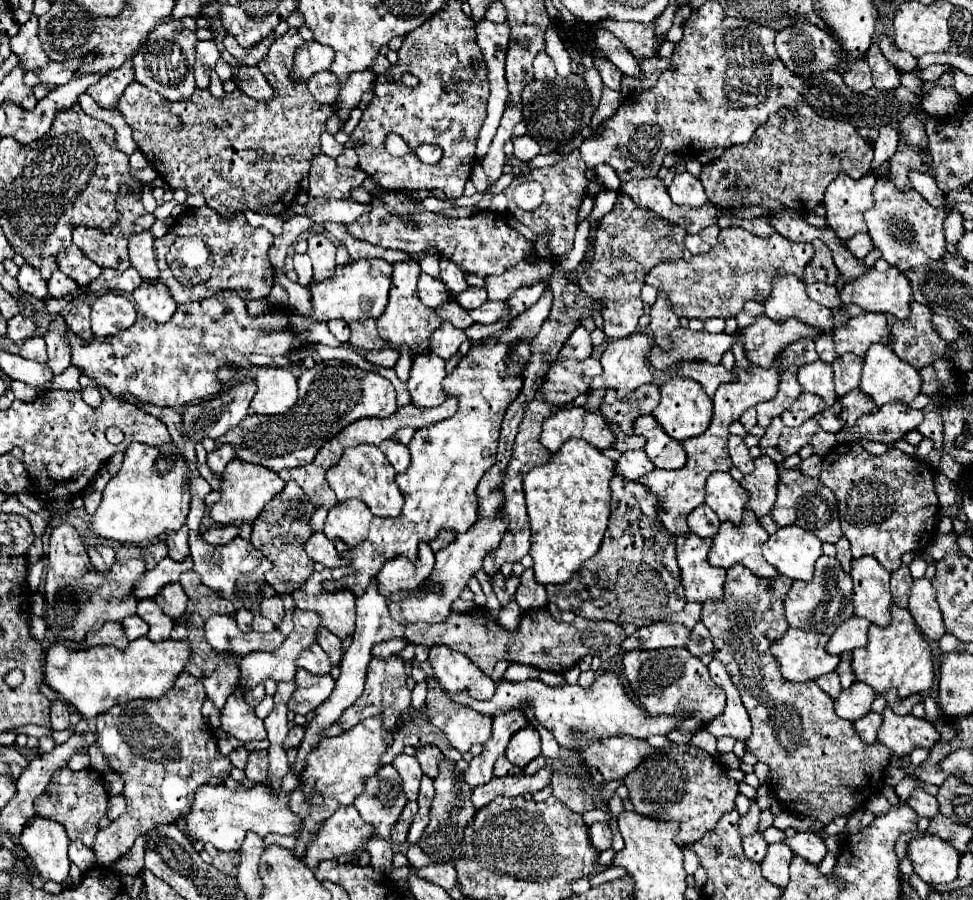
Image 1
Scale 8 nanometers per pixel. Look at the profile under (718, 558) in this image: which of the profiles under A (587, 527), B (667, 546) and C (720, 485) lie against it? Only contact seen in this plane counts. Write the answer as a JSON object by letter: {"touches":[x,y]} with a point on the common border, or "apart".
{"A":"apart","B":"apart","C":{"touches":[733,522]}}

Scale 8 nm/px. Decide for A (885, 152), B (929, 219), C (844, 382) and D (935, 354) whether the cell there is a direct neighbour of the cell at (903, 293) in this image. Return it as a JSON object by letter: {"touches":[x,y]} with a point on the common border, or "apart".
{"A":"apart","B":{"touches":[897,268]},"C":"apart","D":{"touches":[909,311]}}

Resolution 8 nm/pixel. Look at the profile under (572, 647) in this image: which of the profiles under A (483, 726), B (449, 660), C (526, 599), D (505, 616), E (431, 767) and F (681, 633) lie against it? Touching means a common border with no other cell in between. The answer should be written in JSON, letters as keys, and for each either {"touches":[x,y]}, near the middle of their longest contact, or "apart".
{"A":"apart","B":{"touches":[465,655]},"C":{"touches":[534,609]},"D":{"touches":[506,629]},"E":"apart","F":{"touches":[620,645]}}

